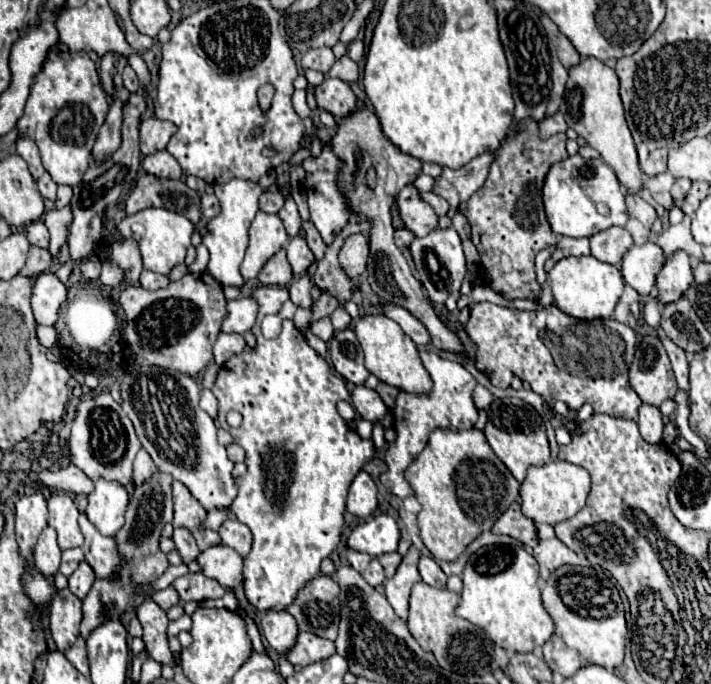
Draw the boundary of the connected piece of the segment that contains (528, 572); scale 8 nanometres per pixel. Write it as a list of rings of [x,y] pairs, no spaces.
[[[482,546],[468,558],[462,582],[464,590],[456,614],[480,626],[504,650],[532,652],[552,636],[554,622],[540,600],[538,566],[524,546]]]

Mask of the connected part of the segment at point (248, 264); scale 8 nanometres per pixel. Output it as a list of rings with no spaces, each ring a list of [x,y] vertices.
[[[258,212],[248,230],[248,248],[244,262],[240,266],[240,274],[244,282],[254,280],[262,266],[276,254],[276,250],[284,248],[288,242],[288,234],[284,234],[284,226],[280,226],[280,218],[276,214]]]

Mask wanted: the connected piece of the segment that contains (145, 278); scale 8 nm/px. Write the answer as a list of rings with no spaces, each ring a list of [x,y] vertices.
[[[144,270],[142,276],[140,276],[140,286],[146,288],[146,290],[160,290],[164,286],[168,286],[168,276],[164,274],[156,274],[156,272],[150,272],[150,270]]]

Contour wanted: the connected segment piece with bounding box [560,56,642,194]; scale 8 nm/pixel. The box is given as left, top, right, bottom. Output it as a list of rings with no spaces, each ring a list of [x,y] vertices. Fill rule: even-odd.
[[[582,56],[580,64],[572,66],[568,70],[570,78],[566,84],[566,92],[562,96],[560,112],[564,114],[566,124],[578,132],[578,136],[586,138],[586,142],[600,152],[602,160],[614,170],[620,184],[630,192],[638,194],[642,186],[642,172],[638,164],[636,146],[632,140],[632,134],[628,130],[624,108],[618,94],[618,76],[616,72],[606,66],[602,60],[592,56]]]

